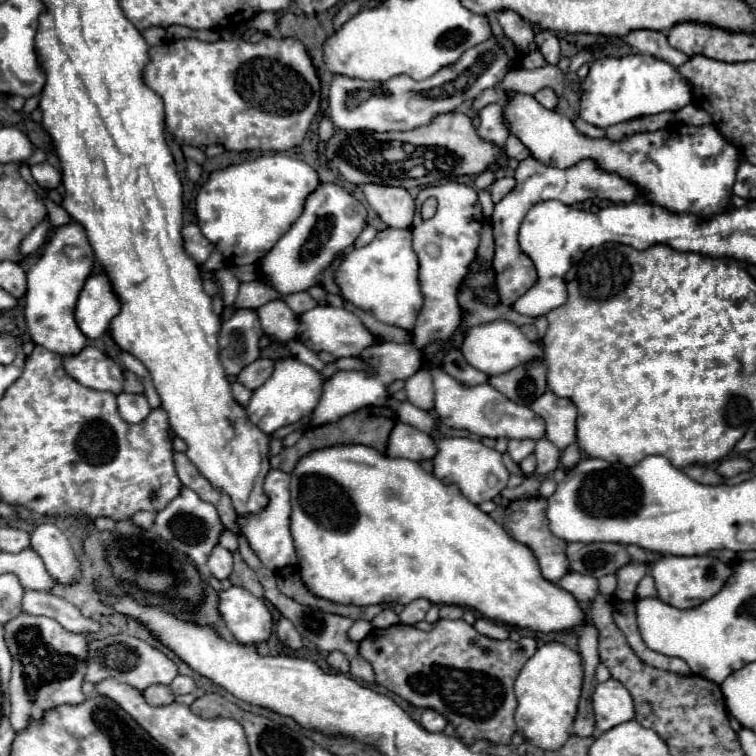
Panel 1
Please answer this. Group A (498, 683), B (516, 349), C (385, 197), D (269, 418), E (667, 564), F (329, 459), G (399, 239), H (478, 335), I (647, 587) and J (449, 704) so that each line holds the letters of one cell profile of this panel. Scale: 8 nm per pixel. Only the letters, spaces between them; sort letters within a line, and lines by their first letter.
A J
B H
C
D
E
F
G
I

